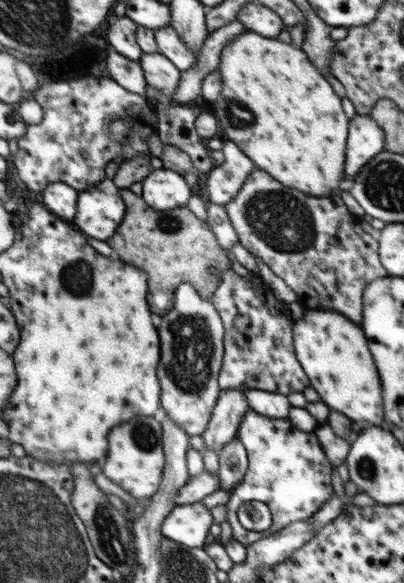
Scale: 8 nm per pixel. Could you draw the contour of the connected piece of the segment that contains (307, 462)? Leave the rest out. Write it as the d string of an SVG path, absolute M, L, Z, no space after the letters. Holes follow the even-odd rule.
M252 409L241 420L237 438L245 446L248 468L243 479L232 488L227 507L227 521L232 528L232 538L245 547L270 537L274 532L295 522L310 518L334 493L331 484L333 466L326 457L322 444L314 431L305 432L286 419L262 416ZM258 500L271 509L272 523L269 529L255 532L243 528L238 520L239 507L244 502Z

